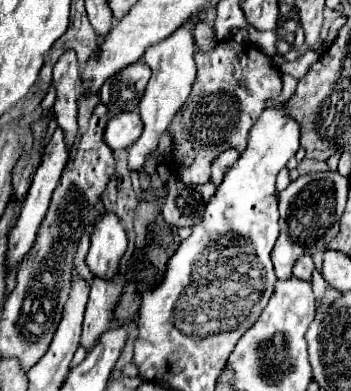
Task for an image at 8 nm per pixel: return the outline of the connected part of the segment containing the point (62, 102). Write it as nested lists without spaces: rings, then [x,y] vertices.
[[[64,52],[62,58],[54,66],[54,88],[56,88],[56,102],[54,102],[54,116],[64,132],[68,150],[74,150],[78,140],[78,94],[80,94],[80,72],[74,52]]]

